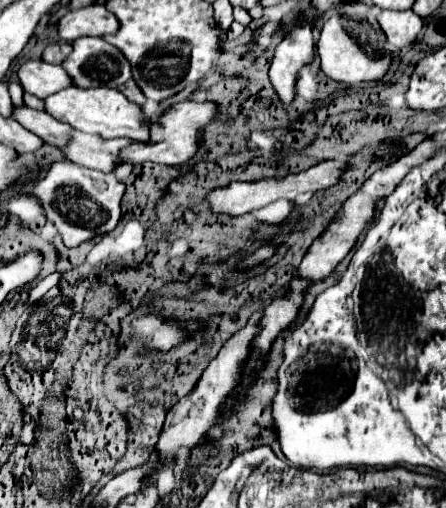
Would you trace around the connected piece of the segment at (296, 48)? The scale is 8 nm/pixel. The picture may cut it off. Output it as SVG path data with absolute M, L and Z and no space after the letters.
M301 25L287 33L277 45L269 69L269 79L283 105L293 105L299 69L307 67L315 57L315 41L309 25Z

